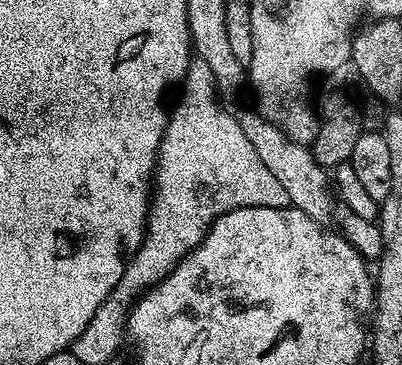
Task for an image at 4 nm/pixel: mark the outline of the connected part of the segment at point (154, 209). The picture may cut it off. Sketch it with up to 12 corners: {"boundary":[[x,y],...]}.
{"boundary":[[189,61],[157,151],[143,243],[83,342],[238,206],[284,195],[215,74]]}

